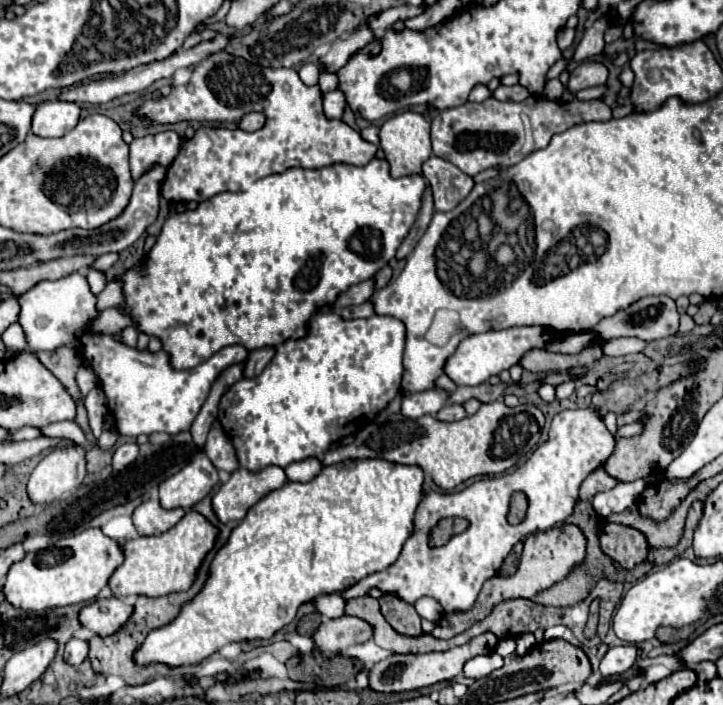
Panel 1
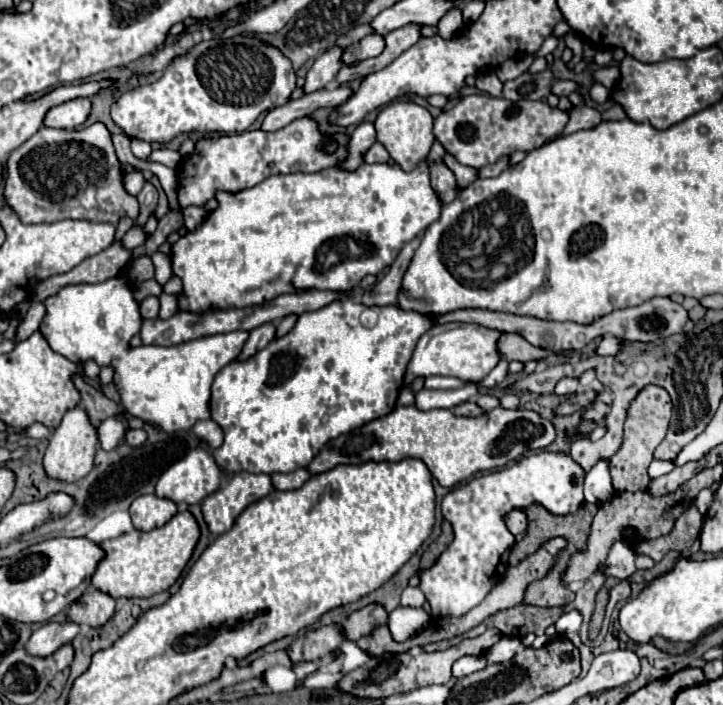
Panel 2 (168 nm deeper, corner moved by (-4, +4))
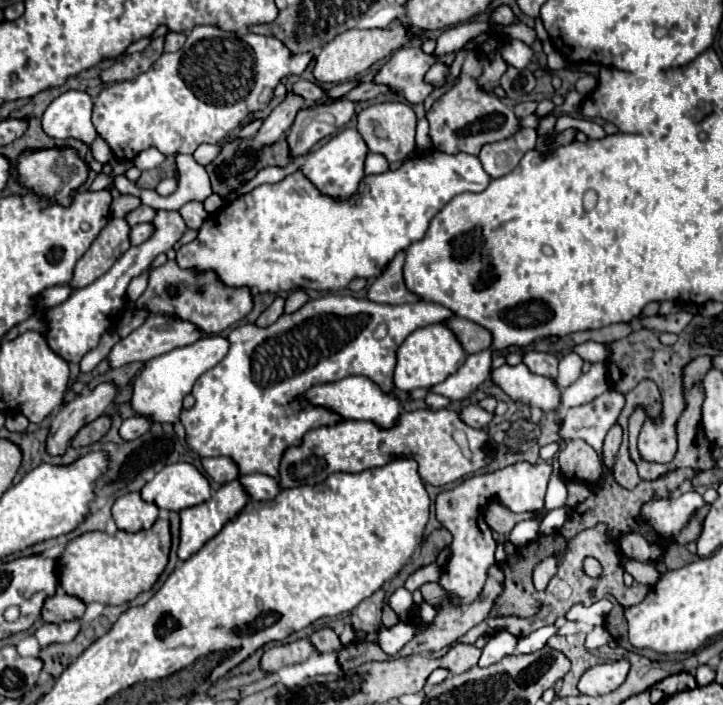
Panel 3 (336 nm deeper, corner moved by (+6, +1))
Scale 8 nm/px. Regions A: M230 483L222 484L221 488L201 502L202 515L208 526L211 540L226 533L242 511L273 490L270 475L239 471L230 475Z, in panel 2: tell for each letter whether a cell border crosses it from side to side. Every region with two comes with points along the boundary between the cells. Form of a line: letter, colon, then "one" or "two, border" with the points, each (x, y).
A: one

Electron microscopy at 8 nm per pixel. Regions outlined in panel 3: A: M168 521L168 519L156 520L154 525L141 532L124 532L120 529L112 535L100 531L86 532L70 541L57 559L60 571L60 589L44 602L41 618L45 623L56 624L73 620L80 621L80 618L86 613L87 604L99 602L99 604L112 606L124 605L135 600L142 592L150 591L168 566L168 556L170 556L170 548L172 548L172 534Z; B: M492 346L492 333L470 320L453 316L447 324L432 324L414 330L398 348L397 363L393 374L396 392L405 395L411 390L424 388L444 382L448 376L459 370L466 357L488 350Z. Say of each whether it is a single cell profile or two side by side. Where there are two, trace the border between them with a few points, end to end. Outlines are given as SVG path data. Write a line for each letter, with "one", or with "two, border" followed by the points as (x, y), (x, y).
A: two, border (60, 588), (63, 588), (71, 595), (75, 595), (86, 605)
B: two, border (446, 325), (457, 339), (468, 353)

